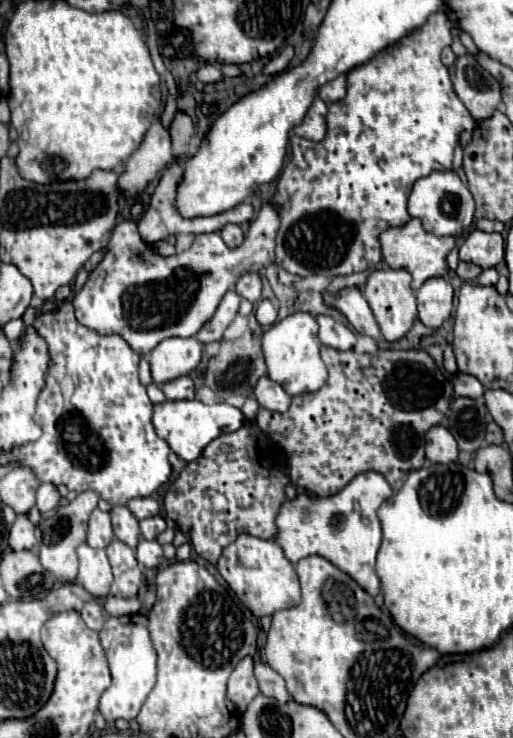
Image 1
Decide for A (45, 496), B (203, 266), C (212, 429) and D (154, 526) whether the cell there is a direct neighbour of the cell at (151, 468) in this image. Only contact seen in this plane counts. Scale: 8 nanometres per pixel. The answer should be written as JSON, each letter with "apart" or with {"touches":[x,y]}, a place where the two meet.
{"A":{"touches":[49,482]},"B":{"touches":[103,334]},"C":{"touches":[156,430]},"D":"apart"}

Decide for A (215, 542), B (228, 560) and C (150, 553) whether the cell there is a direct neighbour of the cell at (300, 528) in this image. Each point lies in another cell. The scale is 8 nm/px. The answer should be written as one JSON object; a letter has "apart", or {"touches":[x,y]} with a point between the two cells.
{"A":{"touches":[276,517]},"B":{"touches":[283,551]},"C":"apart"}

